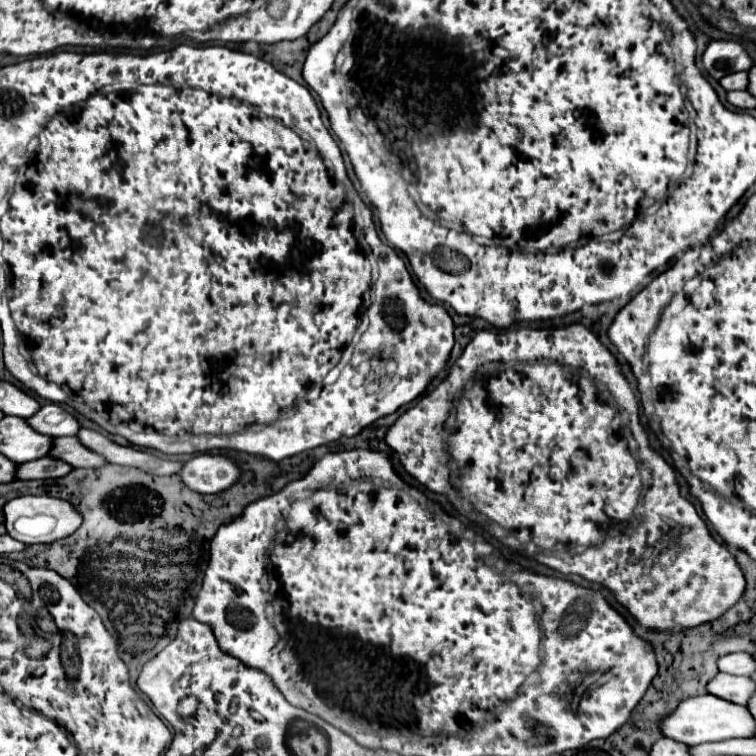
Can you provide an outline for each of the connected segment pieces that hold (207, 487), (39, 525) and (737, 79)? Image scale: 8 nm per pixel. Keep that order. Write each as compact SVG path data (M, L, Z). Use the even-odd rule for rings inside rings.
M197 454L181 470L183 482L201 494L215 494L231 488L243 476L243 468L227 454Z
M21 496L11 500L11 504L7 504L5 508L5 520L11 538L23 544L51 544L75 534L83 524L81 512L71 502L51 496Z
M733 72L733 74L727 74L719 80L719 84L731 92L731 90L747 90L749 86L749 74L747 72Z

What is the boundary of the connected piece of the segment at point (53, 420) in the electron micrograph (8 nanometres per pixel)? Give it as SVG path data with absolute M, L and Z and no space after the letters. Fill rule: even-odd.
M45 404L41 410L27 420L37 432L45 432L49 436L77 436L81 430L79 420L63 410L59 404Z

